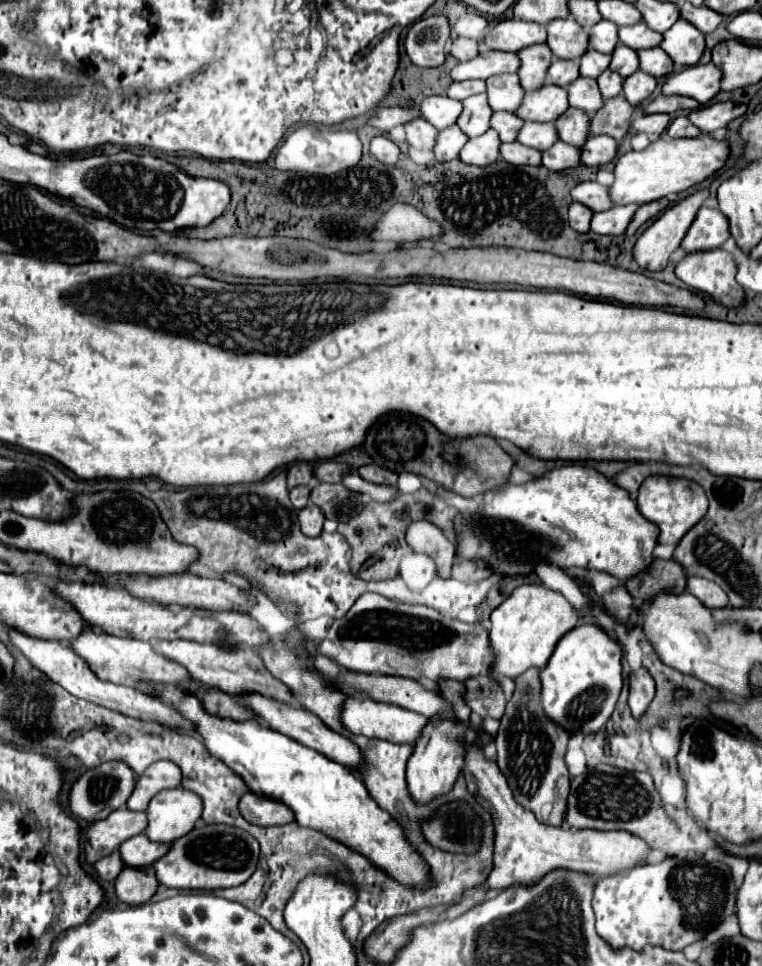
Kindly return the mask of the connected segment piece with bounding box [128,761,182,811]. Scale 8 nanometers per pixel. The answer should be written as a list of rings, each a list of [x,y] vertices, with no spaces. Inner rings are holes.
[[[158,761],[152,763],[138,779],[134,785],[134,791],[128,799],[128,809],[130,811],[144,811],[148,807],[148,801],[162,789],[172,789],[178,787],[182,779],[180,767],[170,761]]]

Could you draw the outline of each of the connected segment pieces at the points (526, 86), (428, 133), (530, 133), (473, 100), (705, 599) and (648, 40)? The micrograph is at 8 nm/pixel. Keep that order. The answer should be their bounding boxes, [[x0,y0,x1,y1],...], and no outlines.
[[518,43,552,91],[404,117,438,151],[516,121,558,151],[456,93,492,137],[686,575,728,607],[618,21,662,49]]

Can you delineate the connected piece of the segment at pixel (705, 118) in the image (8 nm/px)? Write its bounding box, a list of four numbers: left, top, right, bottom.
[688,103,746,133]

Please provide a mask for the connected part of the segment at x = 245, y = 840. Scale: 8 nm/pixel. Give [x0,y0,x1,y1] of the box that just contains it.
[152,823,260,891]

